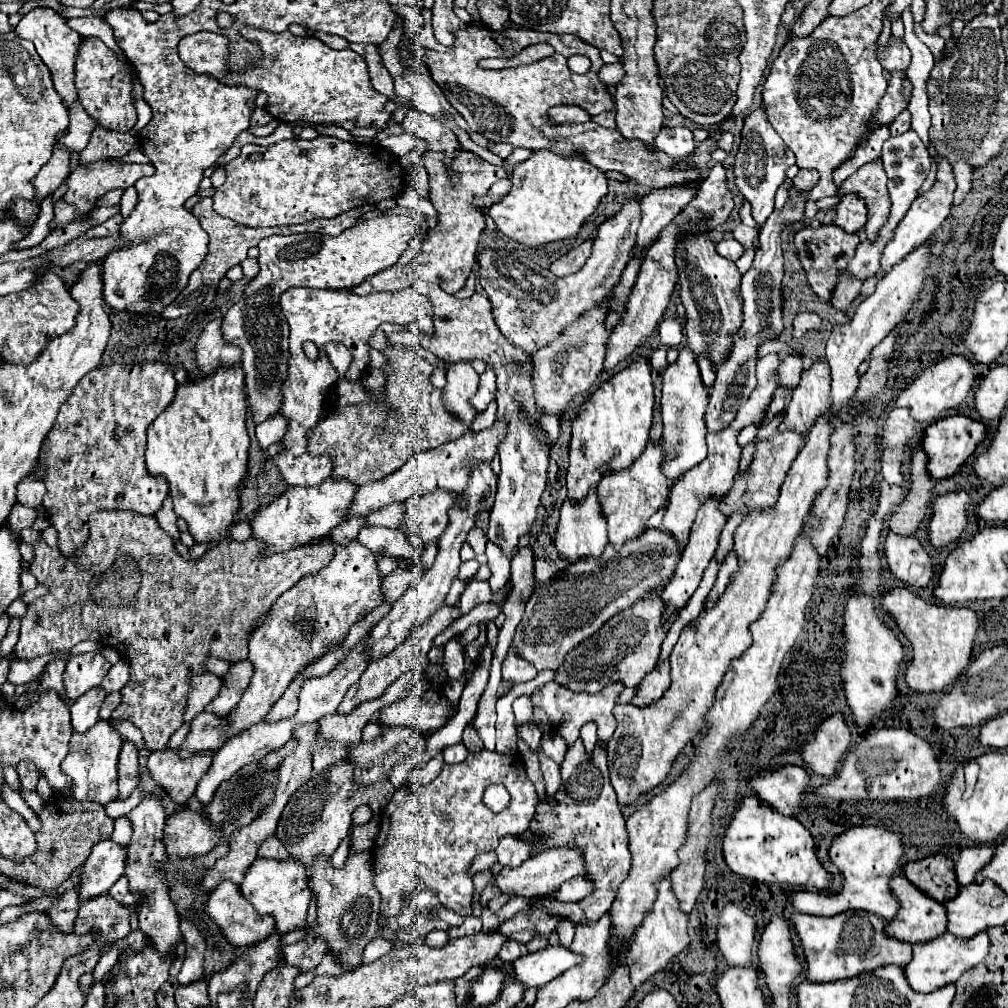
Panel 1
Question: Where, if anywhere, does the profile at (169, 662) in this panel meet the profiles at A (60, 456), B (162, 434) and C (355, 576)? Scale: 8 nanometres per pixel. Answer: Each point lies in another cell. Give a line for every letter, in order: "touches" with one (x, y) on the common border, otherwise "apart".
A: touches (89, 528)
B: touches (220, 541)
C: touches (308, 573)

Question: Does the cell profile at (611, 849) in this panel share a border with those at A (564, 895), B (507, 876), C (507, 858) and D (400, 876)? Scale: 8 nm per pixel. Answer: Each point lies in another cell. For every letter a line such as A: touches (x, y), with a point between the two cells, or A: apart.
A: touches (580, 899)
B: touches (574, 848)
C: touches (525, 840)
D: touches (532, 819)

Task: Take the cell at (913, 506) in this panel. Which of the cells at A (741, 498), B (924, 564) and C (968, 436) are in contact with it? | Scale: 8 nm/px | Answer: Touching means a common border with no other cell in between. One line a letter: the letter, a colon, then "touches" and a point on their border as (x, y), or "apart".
A: apart
B: touches (899, 534)
C: touches (926, 464)

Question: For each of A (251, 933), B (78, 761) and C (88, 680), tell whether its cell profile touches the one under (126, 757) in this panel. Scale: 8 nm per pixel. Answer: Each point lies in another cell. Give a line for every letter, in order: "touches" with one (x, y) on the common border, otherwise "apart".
A: apart
B: touches (117, 769)
C: apart

